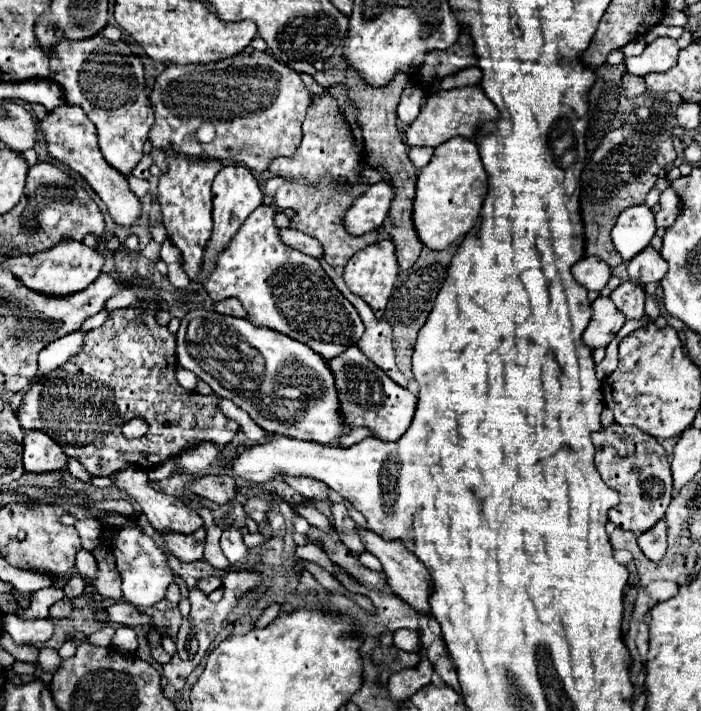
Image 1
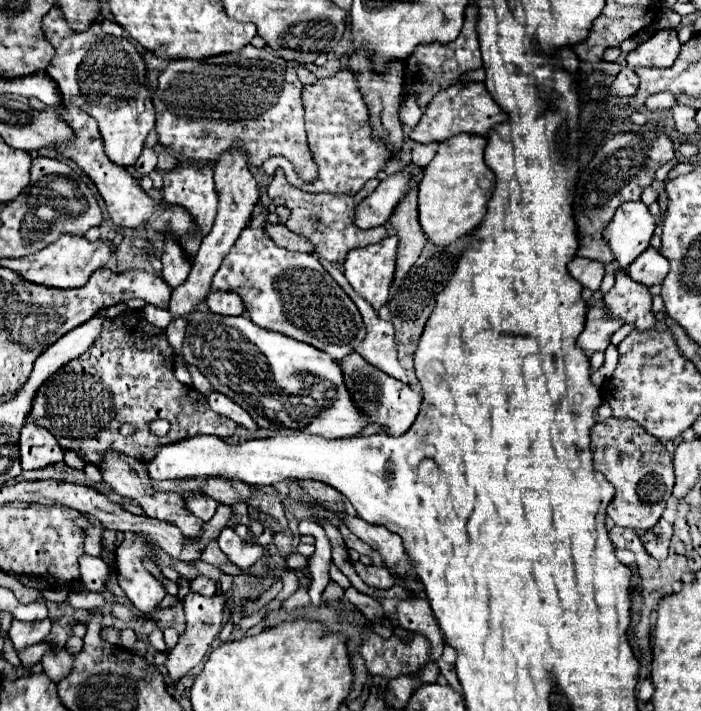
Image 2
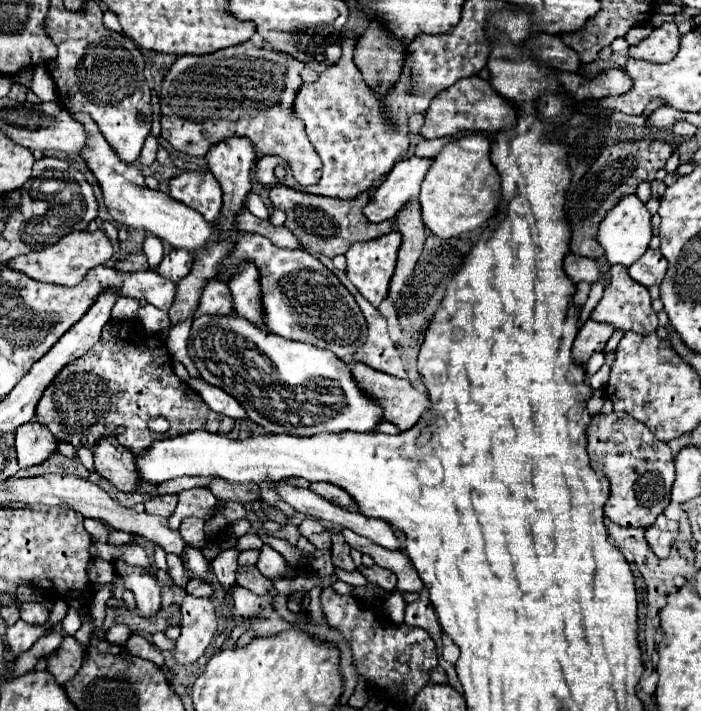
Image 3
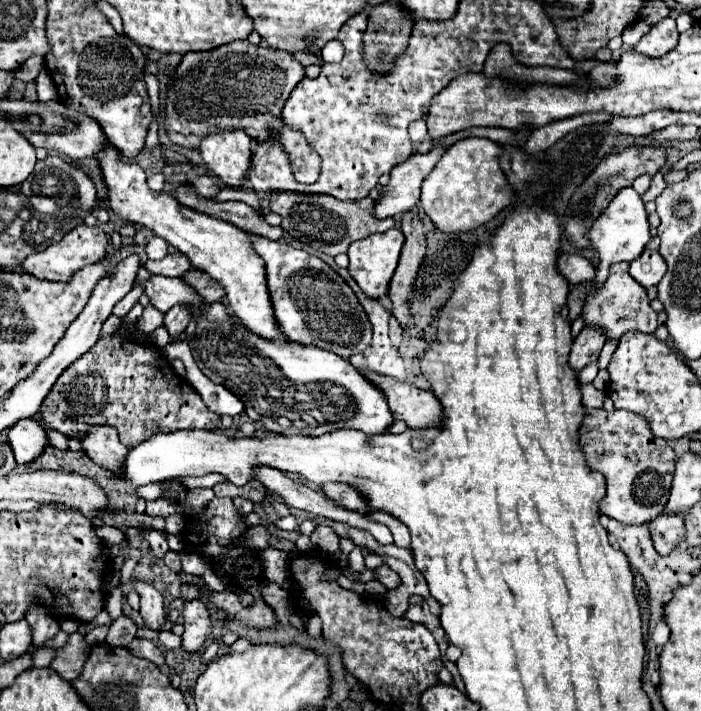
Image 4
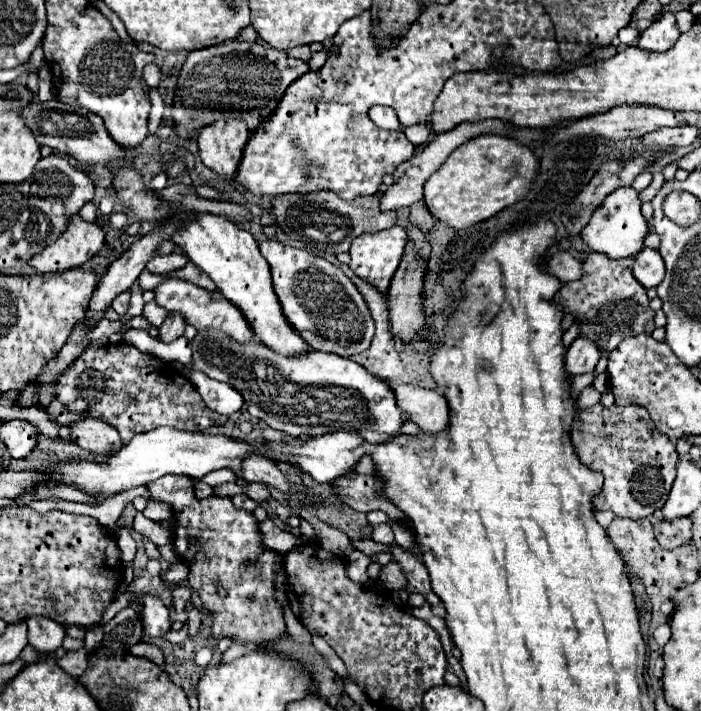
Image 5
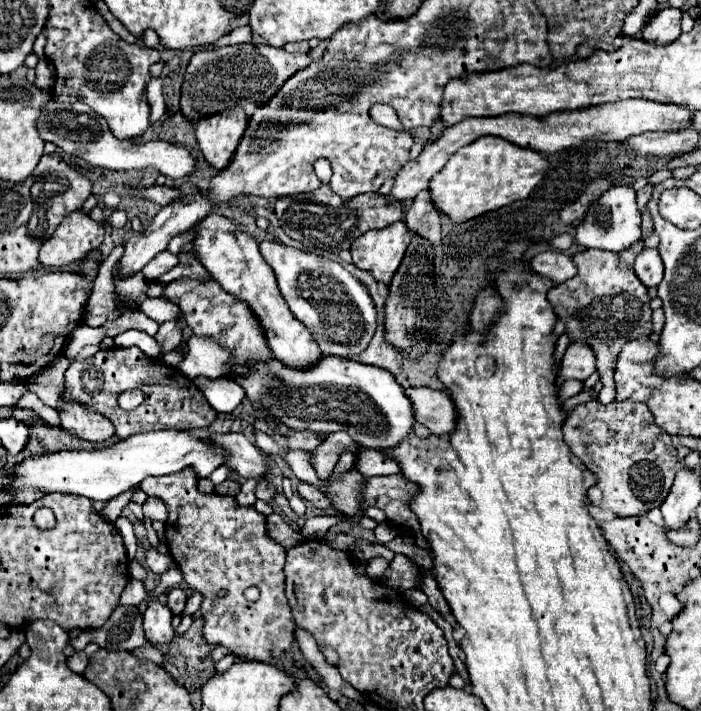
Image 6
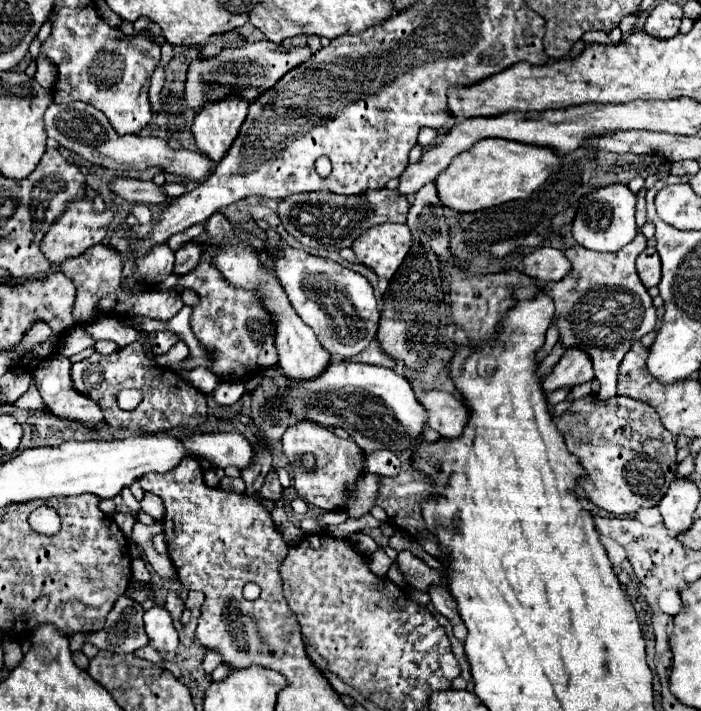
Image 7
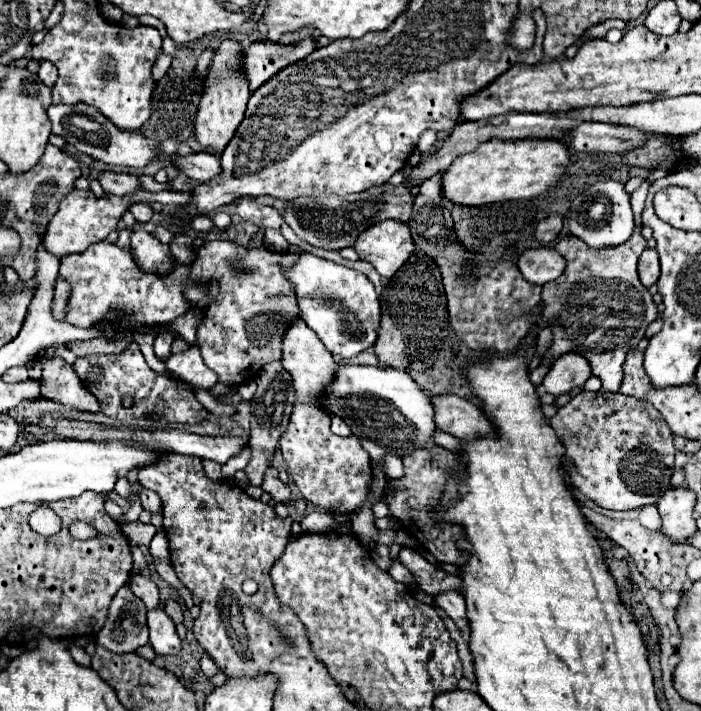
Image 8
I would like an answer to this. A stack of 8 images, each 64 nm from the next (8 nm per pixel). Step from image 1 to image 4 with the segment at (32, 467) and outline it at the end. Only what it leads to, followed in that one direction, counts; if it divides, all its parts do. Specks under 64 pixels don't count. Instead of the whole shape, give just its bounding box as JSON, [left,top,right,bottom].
[8,420,50,464]

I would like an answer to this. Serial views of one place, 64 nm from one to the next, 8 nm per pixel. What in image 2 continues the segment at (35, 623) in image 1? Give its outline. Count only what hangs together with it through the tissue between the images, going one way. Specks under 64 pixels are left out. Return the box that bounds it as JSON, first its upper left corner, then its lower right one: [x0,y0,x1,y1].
[10,618,52,650]

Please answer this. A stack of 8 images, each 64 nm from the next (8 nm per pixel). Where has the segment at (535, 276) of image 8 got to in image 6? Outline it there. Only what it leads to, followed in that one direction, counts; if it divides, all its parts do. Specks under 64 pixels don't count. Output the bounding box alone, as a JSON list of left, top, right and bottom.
[530,250,576,282]

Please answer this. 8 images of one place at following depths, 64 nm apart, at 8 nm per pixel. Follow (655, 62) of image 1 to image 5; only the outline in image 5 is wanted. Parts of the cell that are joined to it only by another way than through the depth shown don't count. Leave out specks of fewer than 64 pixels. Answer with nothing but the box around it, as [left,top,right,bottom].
[638,12,680,52]

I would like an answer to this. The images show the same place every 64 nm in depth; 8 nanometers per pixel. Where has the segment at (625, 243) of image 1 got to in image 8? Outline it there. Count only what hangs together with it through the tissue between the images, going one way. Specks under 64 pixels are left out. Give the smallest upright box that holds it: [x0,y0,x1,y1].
[568,180,634,248]

